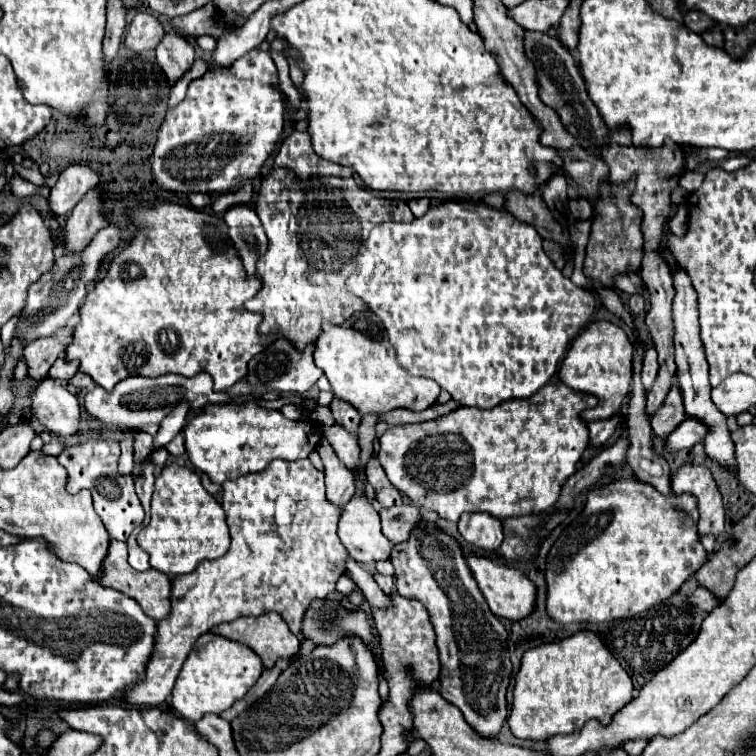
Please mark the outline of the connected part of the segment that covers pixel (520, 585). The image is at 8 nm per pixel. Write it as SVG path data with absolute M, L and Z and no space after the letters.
M474 553L468 555L466 561L468 561L468 567L470 567L474 579L478 581L478 587L484 593L484 597L486 597L486 601L488 601L494 615L504 617L508 621L520 621L520 619L528 617L534 611L536 585L520 569L496 563L488 557L480 557L480 555L474 555Z

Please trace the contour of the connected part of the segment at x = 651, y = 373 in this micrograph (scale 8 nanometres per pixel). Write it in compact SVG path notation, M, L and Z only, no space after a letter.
M650 347L646 353L644 353L644 367L642 367L642 383L646 389L652 387L654 379L656 379L656 373L658 373L658 361L656 361L656 349Z

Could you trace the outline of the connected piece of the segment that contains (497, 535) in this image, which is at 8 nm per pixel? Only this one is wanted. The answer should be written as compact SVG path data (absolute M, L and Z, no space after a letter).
M464 513L458 531L466 543L484 551L496 551L502 543L502 523L488 513Z

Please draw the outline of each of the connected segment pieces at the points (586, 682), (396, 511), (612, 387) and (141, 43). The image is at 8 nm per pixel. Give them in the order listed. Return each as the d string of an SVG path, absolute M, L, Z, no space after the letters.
M580 631L576 635L562 639L560 643L544 643L528 649L522 655L522 665L514 677L512 707L508 725L514 737L530 741L548 741L554 735L570 733L580 729L588 719L598 719L608 725L616 711L620 711L632 699L632 681L622 665L608 653L608 648L600 637L592 631Z
M400 505L392 509L382 509L380 511L382 519L382 529L384 537L390 539L392 543L402 543L408 539L412 529L422 521L422 515L414 505Z
M592 321L584 327L584 333L580 337L574 337L560 369L558 377L564 385L568 385L572 391L586 391L598 397L598 405L594 409L586 409L582 413L582 419L586 423L608 419L616 413L620 413L622 401L630 391L630 379L632 379L632 355L634 355L634 343L628 339L622 327L610 323L610 321Z
M138 11L132 19L132 23L128 25L128 31L124 35L124 45L136 53L140 51L148 51L148 49L156 49L156 45L160 43L160 39L164 37L164 27L162 23L146 13L146 11Z

